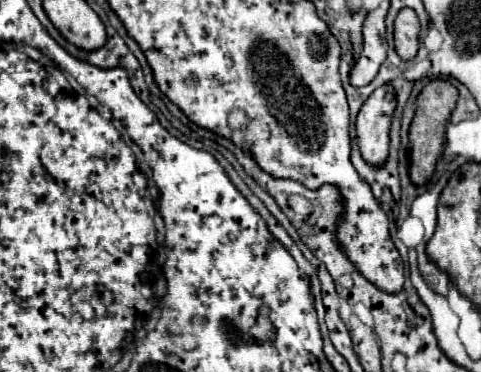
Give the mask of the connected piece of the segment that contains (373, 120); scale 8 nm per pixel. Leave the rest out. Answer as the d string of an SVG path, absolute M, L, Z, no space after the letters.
M391 85L375 89L357 113L357 141L369 165L381 165L389 153L389 127L395 111L395 91Z

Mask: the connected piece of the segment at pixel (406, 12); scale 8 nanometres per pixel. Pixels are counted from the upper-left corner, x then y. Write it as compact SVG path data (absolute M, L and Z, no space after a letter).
M401 9L395 19L395 51L403 61L415 57L419 47L419 19L413 9Z

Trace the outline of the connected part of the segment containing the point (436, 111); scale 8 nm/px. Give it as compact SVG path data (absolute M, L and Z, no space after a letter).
M433 79L423 87L423 91L417 97L417 111L409 127L409 151L411 151L411 167L409 177L413 185L425 185L429 177L435 171L435 163L443 151L445 143L445 123L449 121L449 115L457 103L457 89L443 79Z

